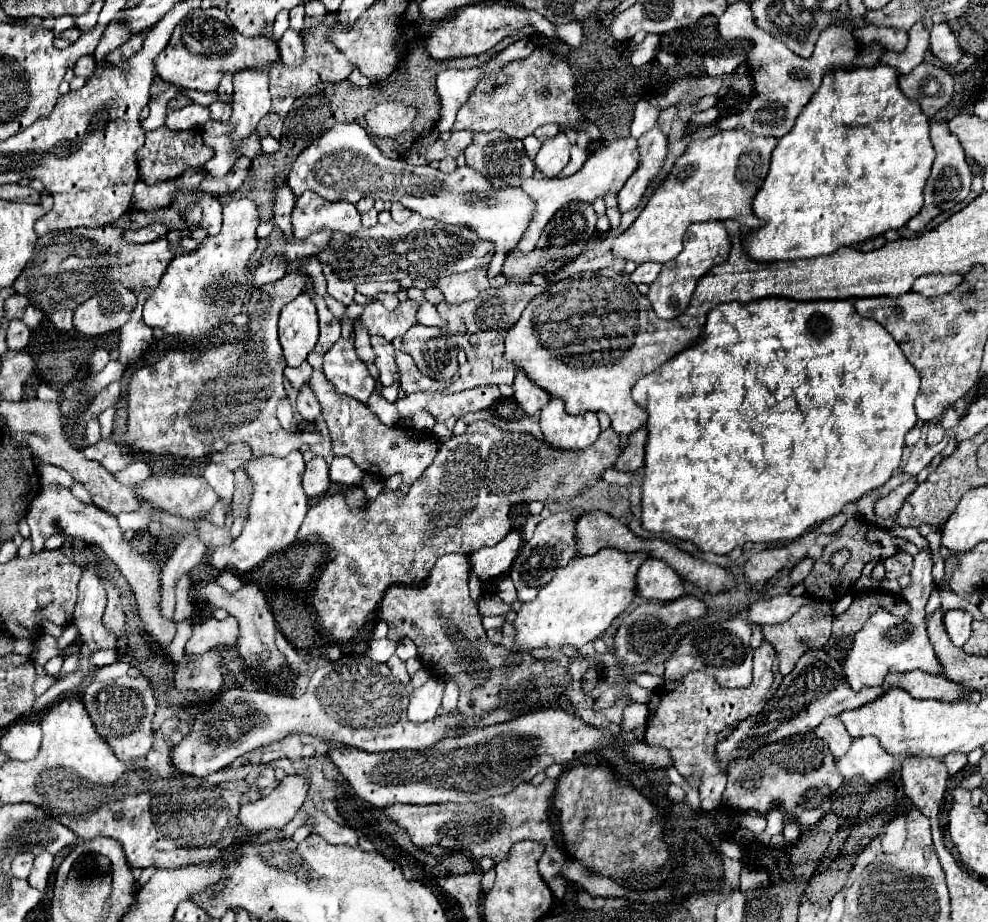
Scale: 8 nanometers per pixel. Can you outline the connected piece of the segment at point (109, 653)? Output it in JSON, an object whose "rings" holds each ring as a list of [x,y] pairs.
{"rings":[[[102,649],[91,657],[91,662],[98,666],[108,665],[117,660],[117,652],[112,649]]]}

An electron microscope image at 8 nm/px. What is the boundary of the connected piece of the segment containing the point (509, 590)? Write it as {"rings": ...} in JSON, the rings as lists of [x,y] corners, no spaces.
{"rings":[[[509,576],[501,580],[497,588],[497,594],[507,604],[511,604],[518,598],[515,585]]]}

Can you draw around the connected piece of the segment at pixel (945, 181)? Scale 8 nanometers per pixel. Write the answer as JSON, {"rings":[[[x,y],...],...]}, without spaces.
{"rings":[[[931,121],[929,123],[929,135],[931,135],[931,141],[933,141],[933,147],[935,147],[935,161],[933,161],[933,171],[927,179],[927,185],[925,185],[925,203],[921,207],[921,211],[907,221],[907,227],[911,231],[921,231],[933,217],[937,217],[941,211],[947,211],[951,207],[955,207],[957,203],[961,203],[967,195],[969,195],[969,187],[971,187],[971,169],[967,165],[967,159],[965,159],[965,151],[961,147],[961,143],[955,139],[955,135],[951,135],[949,127],[945,121]]]}

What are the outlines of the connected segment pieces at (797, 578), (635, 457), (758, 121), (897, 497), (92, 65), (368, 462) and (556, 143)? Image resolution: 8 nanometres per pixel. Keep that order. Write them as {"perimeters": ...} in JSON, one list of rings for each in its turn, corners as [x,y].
{"perimeters":[[[[801,559],[801,561],[791,569],[791,575],[789,575],[791,583],[793,583],[793,585],[799,585],[799,583],[809,575],[811,567],[813,567],[813,559]]],[[[645,427],[637,429],[633,435],[627,437],[627,445],[625,449],[621,451],[621,455],[617,457],[615,461],[615,469],[621,469],[621,471],[635,471],[639,467],[643,467],[643,449],[645,449],[645,437],[647,437],[647,431]]],[[[739,1],[727,7],[727,11],[719,17],[719,33],[725,41],[751,41],[755,47],[749,49],[747,53],[747,63],[751,67],[751,75],[755,79],[755,95],[749,103],[749,107],[741,113],[729,115],[719,121],[719,129],[741,129],[745,127],[747,131],[755,135],[773,135],[773,137],[783,137],[787,135],[801,109],[807,105],[811,95],[819,89],[821,79],[837,69],[847,69],[851,67],[851,59],[857,57],[859,45],[853,33],[845,27],[829,27],[821,33],[815,53],[809,59],[803,59],[795,55],[785,43],[777,41],[771,37],[767,31],[761,31],[753,23],[753,13],[749,9],[749,3]]],[[[915,477],[907,479],[907,481],[901,483],[895,491],[891,491],[889,495],[881,497],[881,499],[875,503],[875,513],[877,513],[877,515],[885,515],[885,517],[887,517],[887,515],[895,515],[895,513],[901,509],[905,497],[907,497],[915,487],[917,487],[917,479],[915,479]]],[[[93,55],[89,57],[81,57],[77,63],[75,63],[75,75],[81,75],[81,77],[91,77],[97,69],[97,61]]],[[[313,369],[309,385],[323,409],[323,417],[325,417],[325,423],[331,433],[331,443],[333,443],[335,455],[351,457],[363,471],[369,471],[369,473],[377,473],[377,475],[385,475],[385,477],[401,473],[403,475],[403,483],[399,487],[401,493],[405,493],[409,489],[409,485],[425,471],[425,467],[429,467],[429,463],[433,463],[441,443],[431,433],[417,431],[417,429],[401,429],[401,427],[395,429],[393,425],[391,427],[383,425],[379,421],[379,417],[365,403],[339,395],[335,391],[333,383],[327,381],[323,371],[319,371],[319,369]]],[[[559,131],[555,137],[543,141],[535,157],[535,167],[547,177],[555,177],[569,163],[569,149],[571,149],[571,143],[567,135]]]]}

